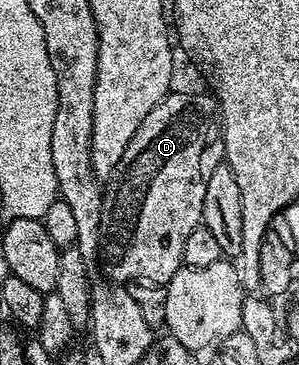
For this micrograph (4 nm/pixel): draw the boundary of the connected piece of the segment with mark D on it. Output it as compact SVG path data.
M168 94L163 101L153 110L149 110L149 118L141 122L137 134L133 134L133 142L129 142L129 150L121 158L114 176L111 177L105 188L103 198L103 213L101 214L101 230L99 231L99 260L101 261L101 272L104 276L112 276L115 282L146 282L156 286L166 285L167 281L177 274L177 270L183 264L183 251L189 234L193 234L203 223L203 207L205 206L205 186L213 170L224 163L223 154L223 125L219 105L207 94Z

